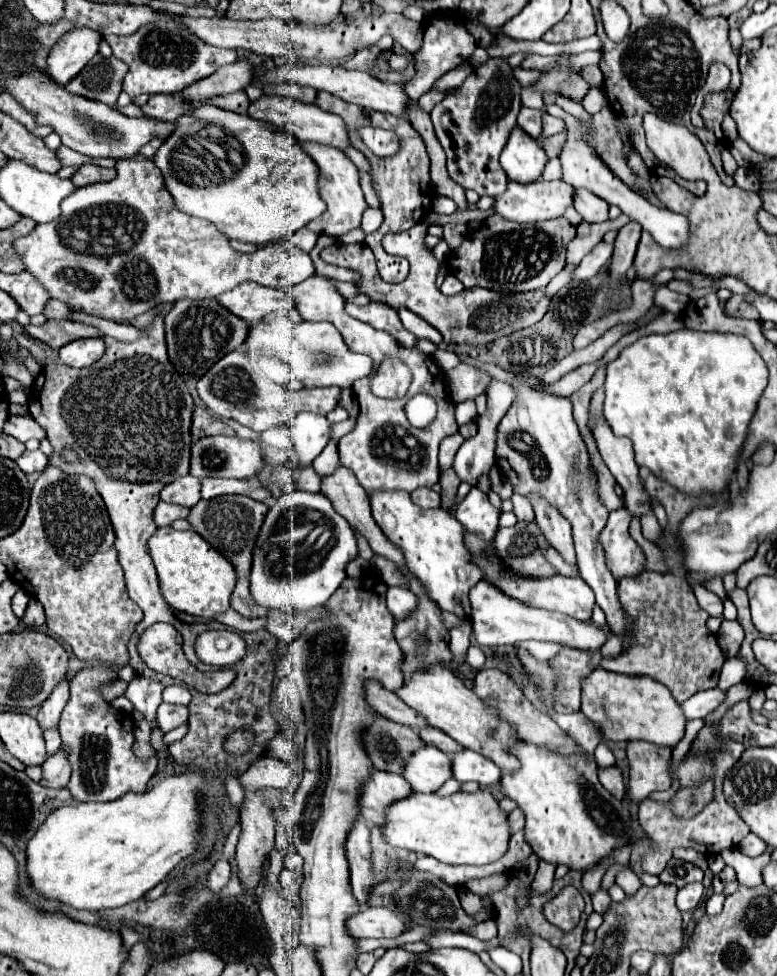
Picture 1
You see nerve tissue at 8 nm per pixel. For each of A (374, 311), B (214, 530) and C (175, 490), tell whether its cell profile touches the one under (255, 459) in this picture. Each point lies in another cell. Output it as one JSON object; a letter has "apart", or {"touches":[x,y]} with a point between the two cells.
{"A":"apart","B":"apart","C":{"touches":[194,475]}}

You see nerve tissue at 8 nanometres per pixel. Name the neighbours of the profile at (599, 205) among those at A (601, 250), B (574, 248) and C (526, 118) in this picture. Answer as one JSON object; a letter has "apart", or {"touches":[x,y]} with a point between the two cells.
{"A":"apart","B":{"touches":[595,222]},"C":"apart"}

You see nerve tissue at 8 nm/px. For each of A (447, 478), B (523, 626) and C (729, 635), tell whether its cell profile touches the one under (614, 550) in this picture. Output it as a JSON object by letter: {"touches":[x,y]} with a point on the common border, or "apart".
{"A":"apart","B":"apart","C":"apart"}

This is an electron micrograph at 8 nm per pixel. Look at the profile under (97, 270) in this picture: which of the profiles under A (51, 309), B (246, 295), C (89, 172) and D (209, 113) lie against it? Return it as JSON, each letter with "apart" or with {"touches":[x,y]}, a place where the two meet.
{"A":{"touches":[63,302]},"B":{"touches":[245,281]},"C":{"touches":[100,181]},"D":{"touches":[183,211]}}

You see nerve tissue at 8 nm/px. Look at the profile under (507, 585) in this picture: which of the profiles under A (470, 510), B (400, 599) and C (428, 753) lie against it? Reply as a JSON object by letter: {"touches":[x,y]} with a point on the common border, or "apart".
{"A":{"touches":[479,534]},"B":"apart","C":"apart"}

